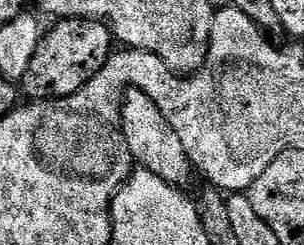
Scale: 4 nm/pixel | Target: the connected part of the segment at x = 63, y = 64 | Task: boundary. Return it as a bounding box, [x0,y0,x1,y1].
[22,19,114,101]

